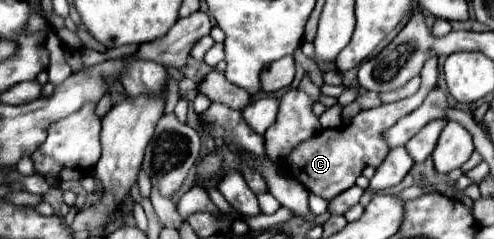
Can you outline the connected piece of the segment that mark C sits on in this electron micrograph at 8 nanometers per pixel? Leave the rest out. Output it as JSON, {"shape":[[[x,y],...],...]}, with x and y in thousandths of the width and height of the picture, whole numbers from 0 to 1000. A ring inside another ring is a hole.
{"shape":[[[870,234],[858,259],[858,285],[854,285],[850,318],[854,318],[854,360],[838,402],[794,427],[794,435],[773,435],[773,444],[753,452],[753,460],[725,469],[717,485],[717,502],[709,510],[709,527],[648,544],[644,569],[611,594],[591,636],[591,653],[583,653],[583,669],[579,669],[579,686],[587,695],[599,753],[611,778],[619,778],[623,803],[644,812],[656,837],[672,837],[688,803],[717,778],[717,762],[733,728],[737,695],[757,695],[757,703],[769,695],[773,669],[781,661],[781,644],[789,636],[785,603],[777,603],[777,586],[773,586],[773,552],[781,536],[789,536],[806,494],[830,477],[838,452],[846,452],[858,427],[858,410],[866,402],[866,385],[883,360],[883,335],[887,335],[887,243],[883,234]]]}

